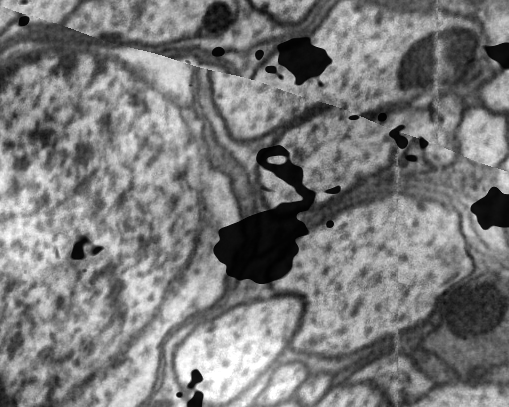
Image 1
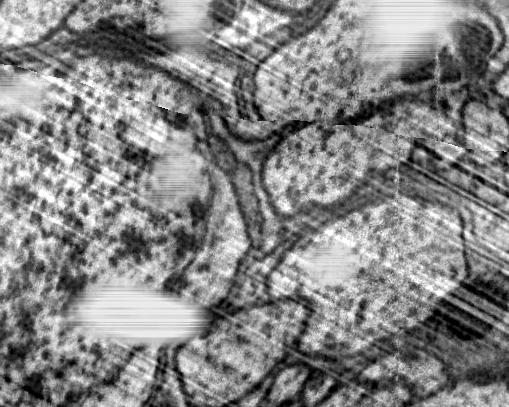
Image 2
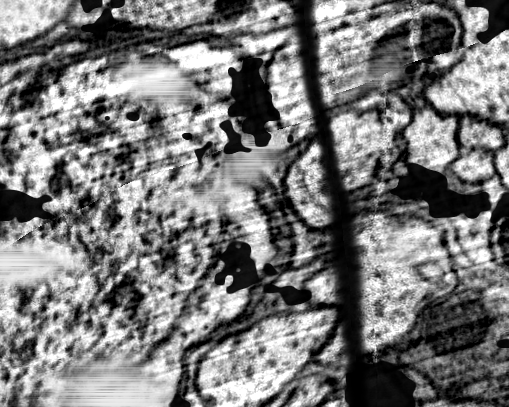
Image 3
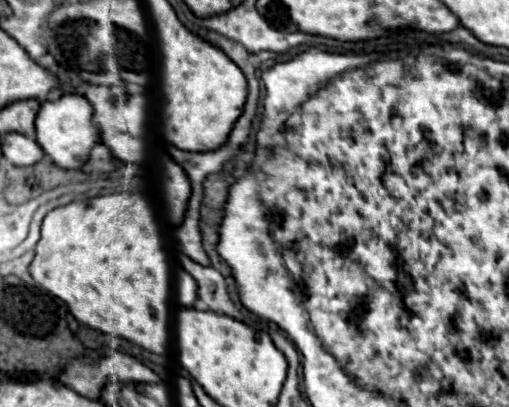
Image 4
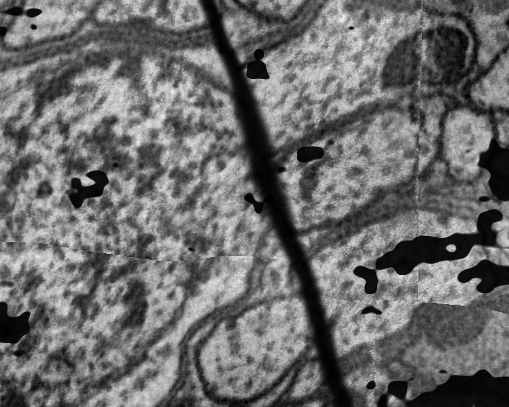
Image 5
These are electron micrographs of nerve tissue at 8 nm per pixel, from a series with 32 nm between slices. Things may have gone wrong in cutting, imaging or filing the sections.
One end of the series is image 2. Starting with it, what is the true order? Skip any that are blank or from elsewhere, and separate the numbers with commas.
2, 4, 5, 1, 3

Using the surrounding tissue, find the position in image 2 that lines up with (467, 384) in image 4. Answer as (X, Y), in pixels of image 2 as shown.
(13, 380)

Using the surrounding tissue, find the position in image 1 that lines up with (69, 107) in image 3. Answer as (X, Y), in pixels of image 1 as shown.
(27, 107)

